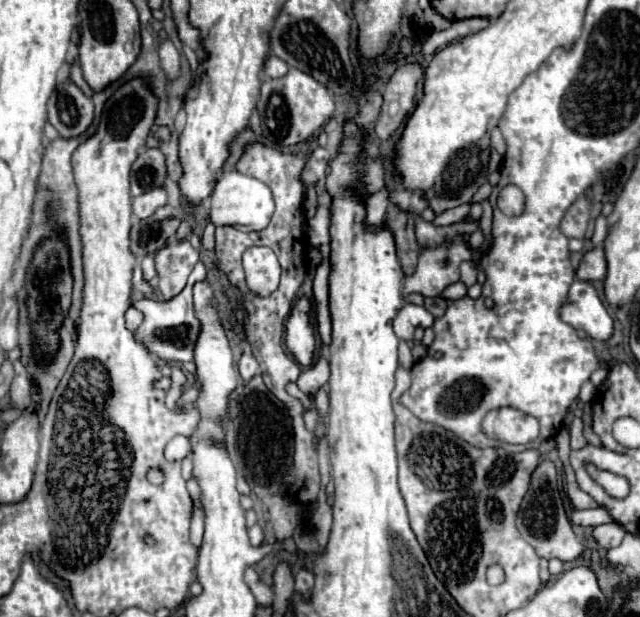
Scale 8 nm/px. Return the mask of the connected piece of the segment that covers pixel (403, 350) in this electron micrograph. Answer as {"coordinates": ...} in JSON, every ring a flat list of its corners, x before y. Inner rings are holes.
{"coordinates":[[401,342,401,344,399,344,399,364,401,364,405,370,409,370,409,368,413,366,411,348,409,348,405,342]]}

